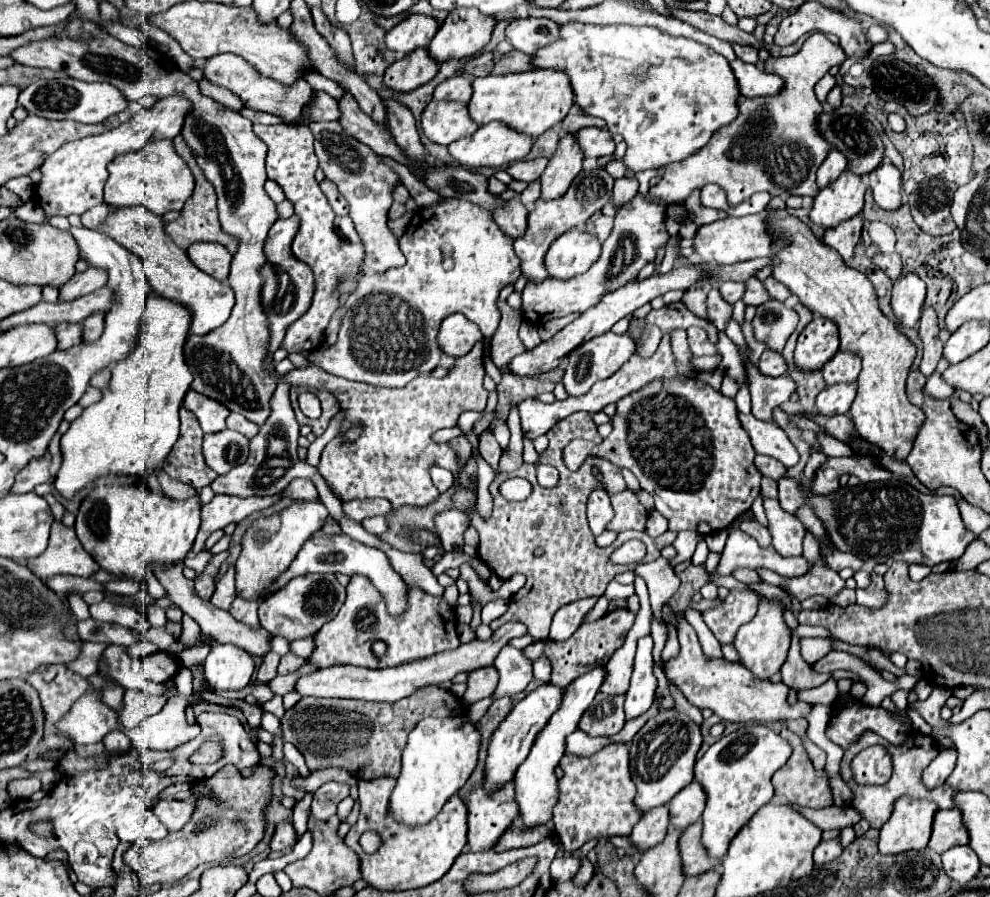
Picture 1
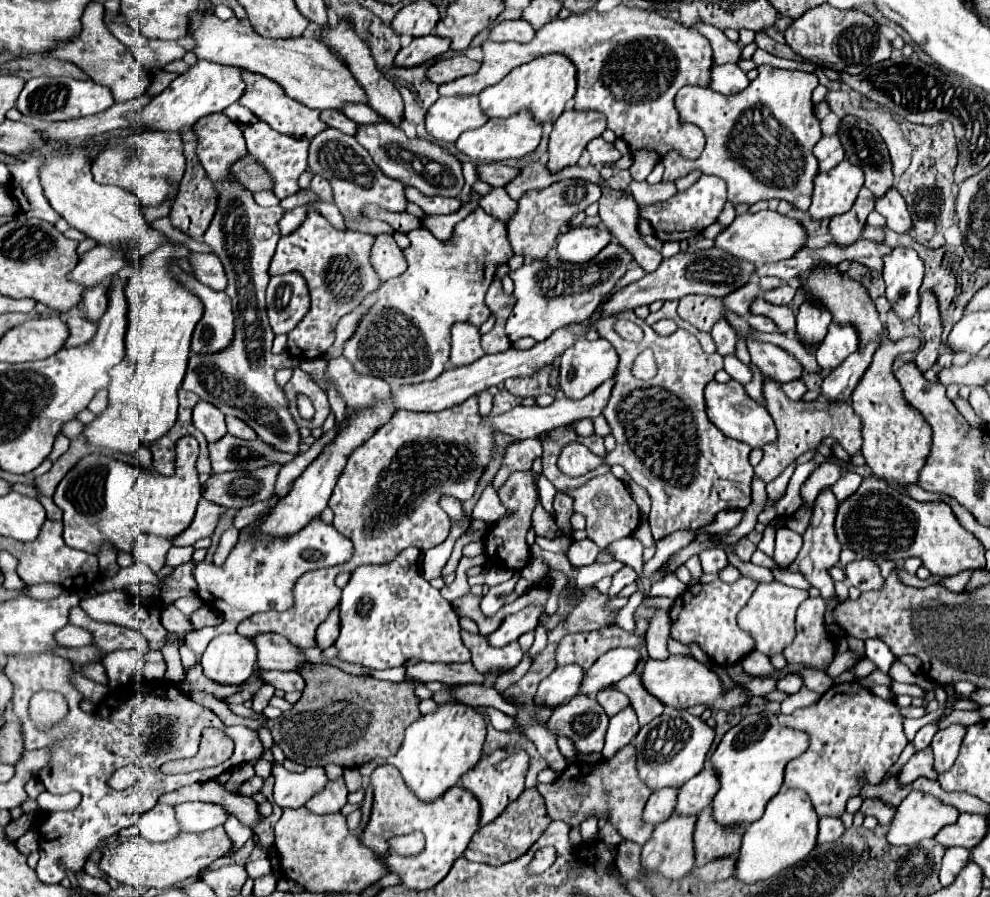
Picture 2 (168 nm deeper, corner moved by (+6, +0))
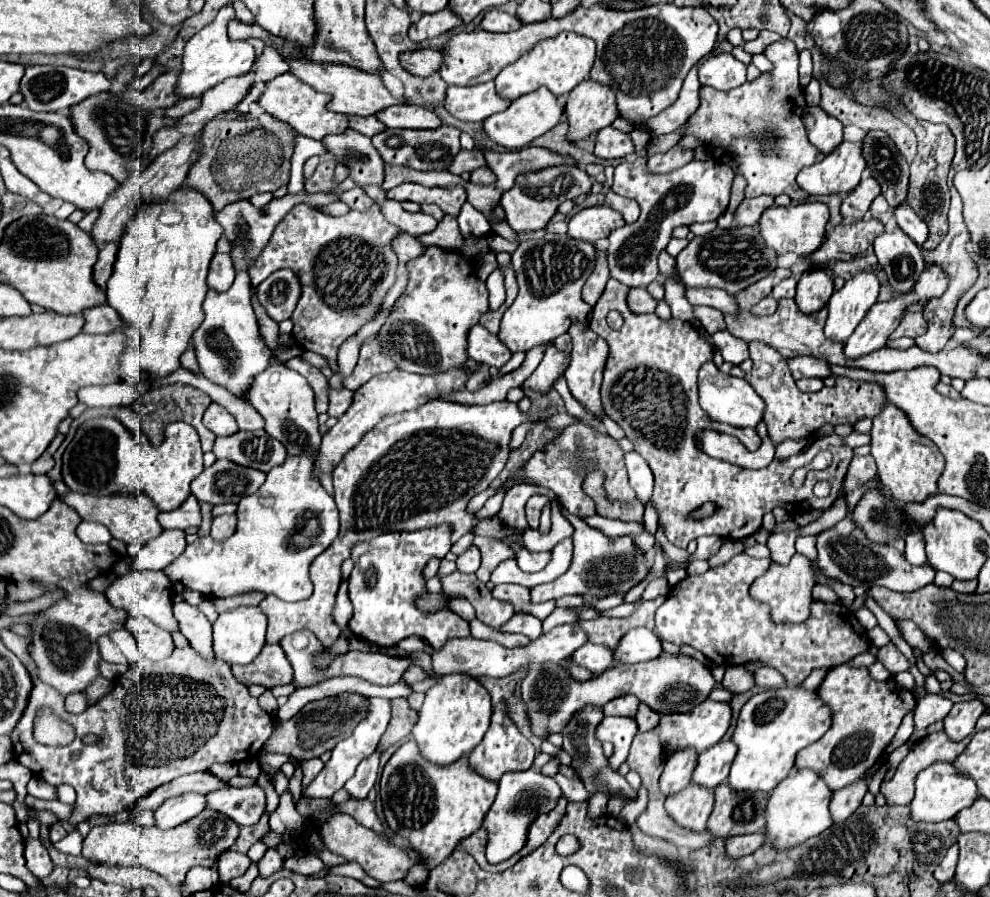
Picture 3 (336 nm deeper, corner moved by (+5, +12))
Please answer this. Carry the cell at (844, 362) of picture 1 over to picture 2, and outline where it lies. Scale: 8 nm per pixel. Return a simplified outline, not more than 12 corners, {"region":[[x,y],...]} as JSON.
{"region":[[832,322],[816,350],[818,364],[834,370],[860,344],[852,324]]}

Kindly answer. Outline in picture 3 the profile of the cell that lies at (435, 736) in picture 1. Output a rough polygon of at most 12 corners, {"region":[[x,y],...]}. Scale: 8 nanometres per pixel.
{"region":[[447,674],[413,726],[419,754],[453,764],[483,740],[491,696]]}

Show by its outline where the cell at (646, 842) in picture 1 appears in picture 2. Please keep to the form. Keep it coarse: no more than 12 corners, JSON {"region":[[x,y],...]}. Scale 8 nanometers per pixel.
{"region":[[678,788],[652,792],[644,820],[654,826],[676,808]]}

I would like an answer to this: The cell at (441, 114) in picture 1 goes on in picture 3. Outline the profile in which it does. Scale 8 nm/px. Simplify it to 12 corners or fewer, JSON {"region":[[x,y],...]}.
{"region":[[493,82],[449,86],[445,110],[481,122],[507,106]]}

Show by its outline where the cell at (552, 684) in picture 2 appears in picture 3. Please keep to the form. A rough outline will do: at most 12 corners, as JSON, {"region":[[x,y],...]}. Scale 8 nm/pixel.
{"region":[[587,642],[561,666],[571,664],[601,674],[611,666],[613,650]]}

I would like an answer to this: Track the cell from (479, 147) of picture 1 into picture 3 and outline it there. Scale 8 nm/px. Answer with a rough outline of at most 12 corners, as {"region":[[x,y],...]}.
{"region":[[547,88],[483,120],[499,146],[519,150],[559,122],[563,106]]}

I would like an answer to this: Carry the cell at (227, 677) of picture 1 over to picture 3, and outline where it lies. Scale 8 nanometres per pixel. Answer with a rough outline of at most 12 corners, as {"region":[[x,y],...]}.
{"region":[[255,608],[219,614],[213,652],[249,664],[265,646],[265,614]]}

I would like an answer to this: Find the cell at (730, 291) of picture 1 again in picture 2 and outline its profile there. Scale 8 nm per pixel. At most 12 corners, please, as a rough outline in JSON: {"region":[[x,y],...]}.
{"region":[[758,282],[724,298],[724,308],[738,316],[750,314],[752,300],[764,290]]}

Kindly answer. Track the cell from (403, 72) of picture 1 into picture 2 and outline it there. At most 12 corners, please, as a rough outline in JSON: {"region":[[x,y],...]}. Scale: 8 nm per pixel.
{"region":[[436,34],[420,36],[396,54],[404,68],[442,56],[450,40]]}

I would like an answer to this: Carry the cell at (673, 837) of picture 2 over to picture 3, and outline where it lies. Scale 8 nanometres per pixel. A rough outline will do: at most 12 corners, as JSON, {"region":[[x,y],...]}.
{"region":[[691,782],[665,800],[681,828],[703,832],[713,790]]}

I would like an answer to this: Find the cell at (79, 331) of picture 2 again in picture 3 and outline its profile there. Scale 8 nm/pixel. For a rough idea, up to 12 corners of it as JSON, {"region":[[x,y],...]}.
{"region":[[109,304],[83,310],[83,334],[107,334],[123,326]]}

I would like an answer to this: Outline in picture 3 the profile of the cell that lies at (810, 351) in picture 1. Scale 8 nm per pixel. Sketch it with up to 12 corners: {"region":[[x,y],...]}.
{"region":[[813,268],[799,278],[795,302],[801,312],[825,308],[833,272]]}

